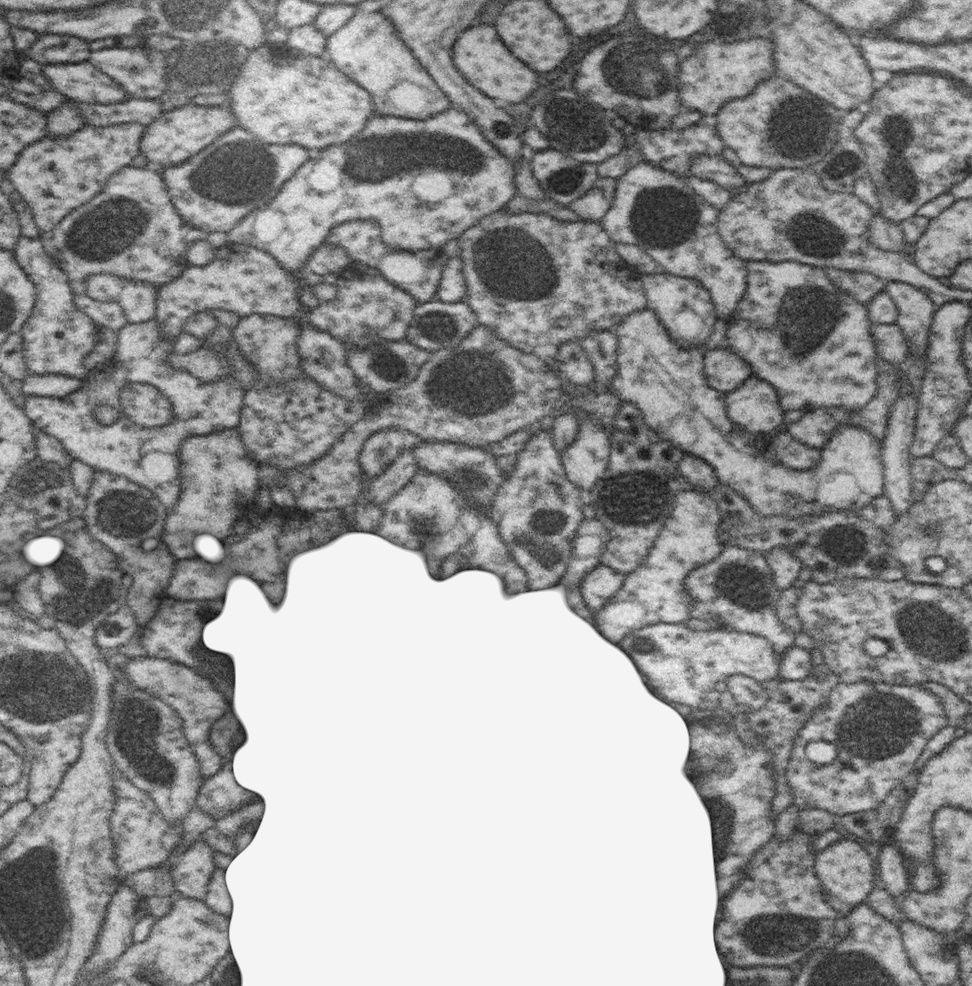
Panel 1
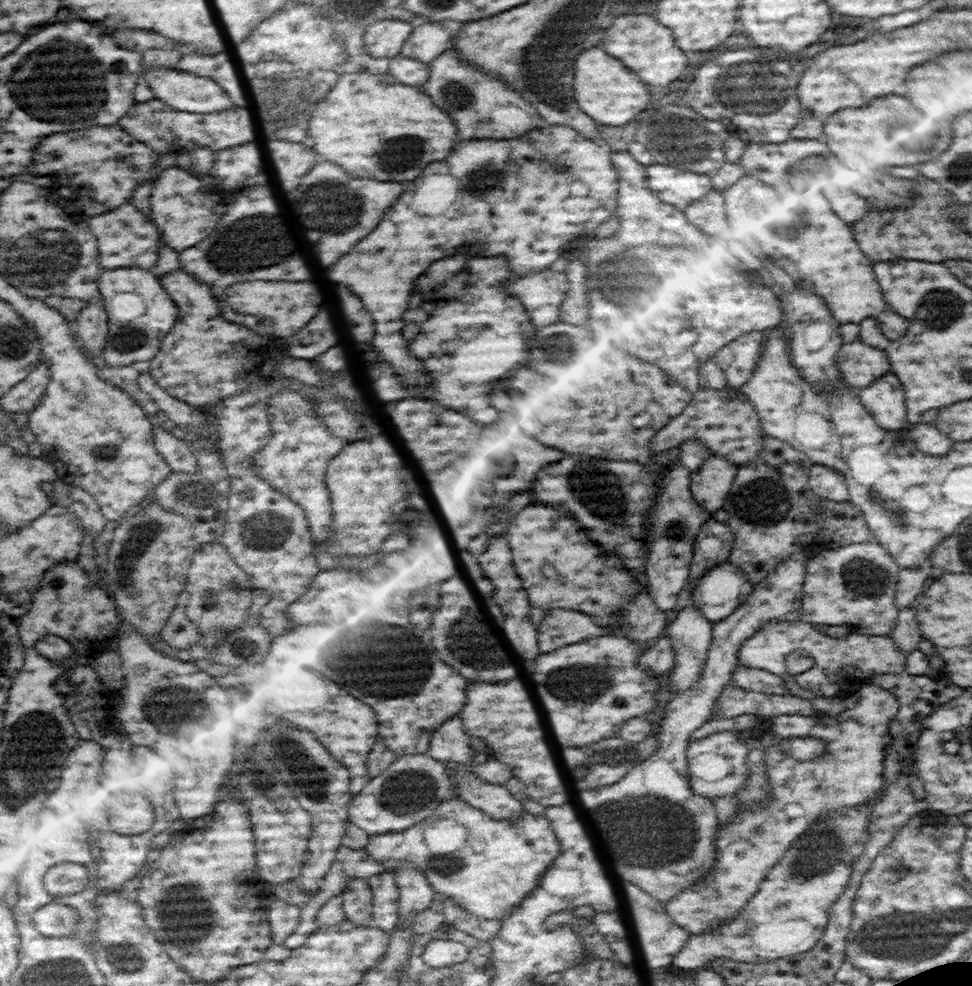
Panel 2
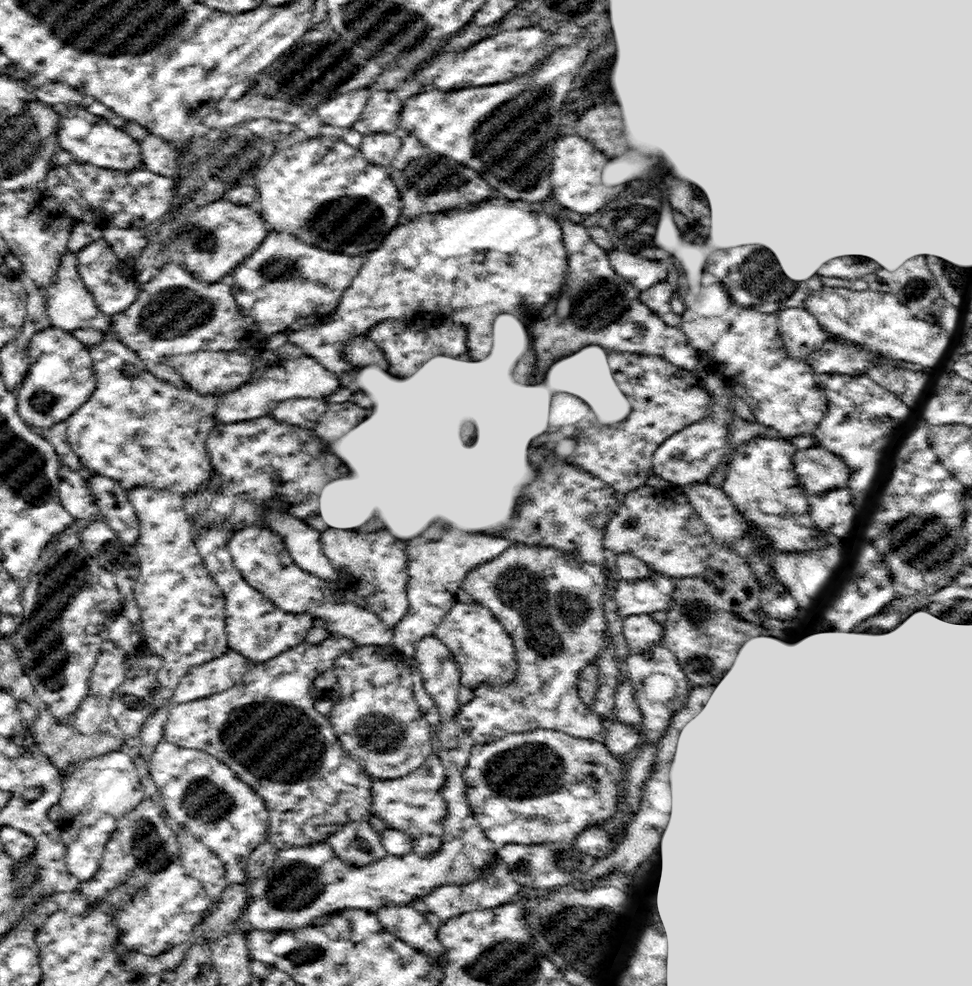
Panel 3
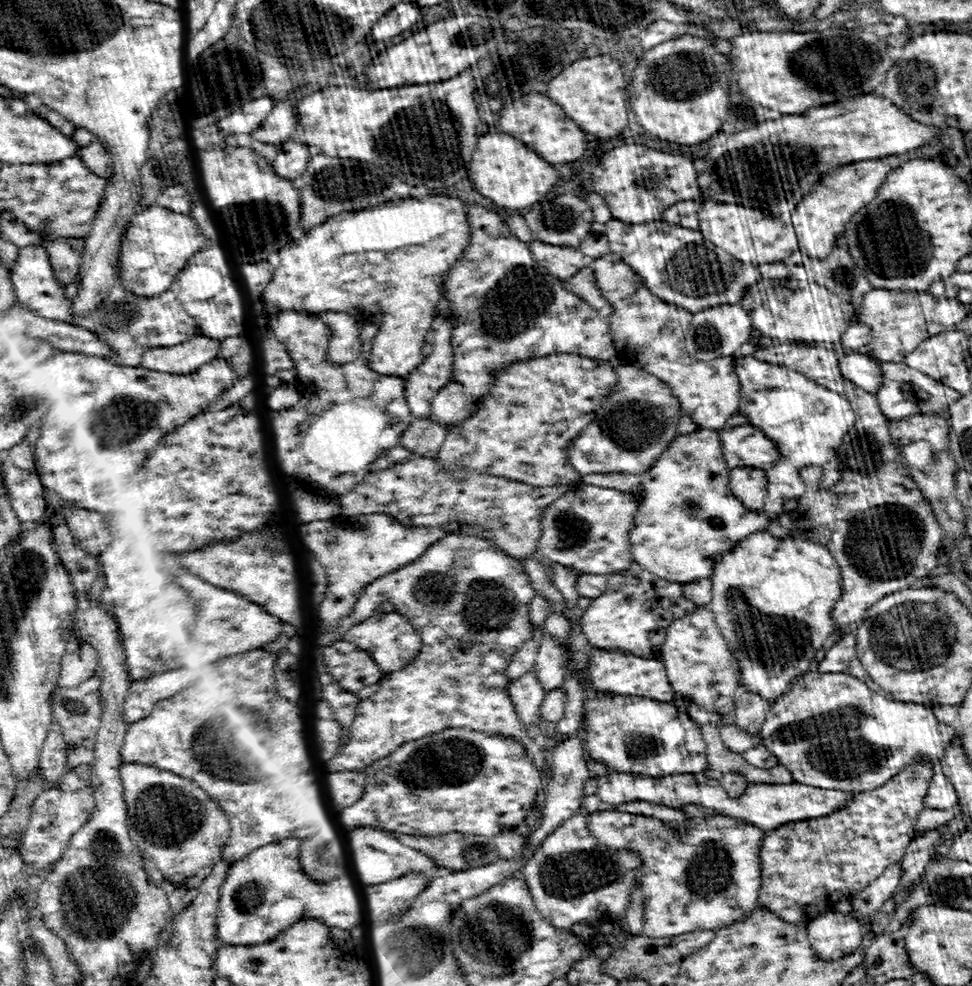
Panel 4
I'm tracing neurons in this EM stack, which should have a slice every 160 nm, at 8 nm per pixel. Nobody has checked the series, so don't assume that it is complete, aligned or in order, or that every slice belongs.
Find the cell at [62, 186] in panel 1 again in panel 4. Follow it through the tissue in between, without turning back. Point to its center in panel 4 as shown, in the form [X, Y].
[33, 279]

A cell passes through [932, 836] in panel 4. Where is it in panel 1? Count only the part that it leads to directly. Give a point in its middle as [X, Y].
[938, 635]

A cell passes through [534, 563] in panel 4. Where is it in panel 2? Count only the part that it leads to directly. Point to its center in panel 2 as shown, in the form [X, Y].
[713, 545]

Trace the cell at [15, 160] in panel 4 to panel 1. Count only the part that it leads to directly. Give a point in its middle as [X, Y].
[86, 83]

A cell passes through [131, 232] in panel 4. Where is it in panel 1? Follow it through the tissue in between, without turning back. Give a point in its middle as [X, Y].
[177, 135]

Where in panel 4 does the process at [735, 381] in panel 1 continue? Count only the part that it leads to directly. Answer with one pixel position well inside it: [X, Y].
[744, 446]

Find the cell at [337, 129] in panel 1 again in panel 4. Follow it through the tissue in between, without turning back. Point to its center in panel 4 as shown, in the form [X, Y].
[225, 206]

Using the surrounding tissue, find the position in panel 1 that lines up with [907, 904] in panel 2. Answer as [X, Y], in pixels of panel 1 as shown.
[766, 904]

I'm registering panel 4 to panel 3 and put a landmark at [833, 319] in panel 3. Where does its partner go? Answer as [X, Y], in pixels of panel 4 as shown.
[754, 305]

